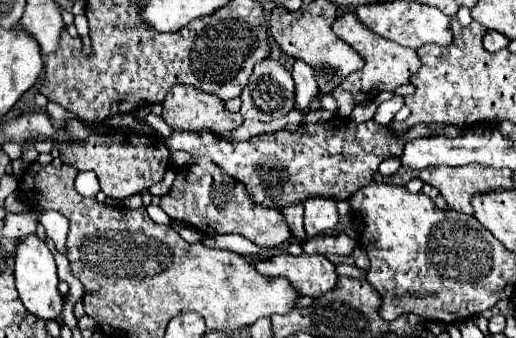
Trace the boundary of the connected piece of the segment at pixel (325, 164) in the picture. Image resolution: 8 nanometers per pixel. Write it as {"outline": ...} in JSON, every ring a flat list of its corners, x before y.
{"outline":[[334,117,326,123,302,123,298,131,290,133,286,129,276,133,262,133,246,141,220,139,212,131,172,131,166,139,170,151,188,151,194,157,210,157,228,175,242,181,252,195,254,203,284,209,286,205,296,205,308,197,330,197,336,201,348,199,354,191,372,181,378,165,388,157,400,157,408,141,416,137,460,137,464,131,446,125,420,125,404,135,404,139,394,137,384,125,374,121,354,123,344,117]]}

